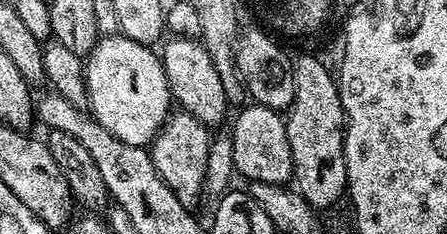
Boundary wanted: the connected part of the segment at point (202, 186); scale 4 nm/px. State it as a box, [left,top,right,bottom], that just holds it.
[148,112,211,208]

